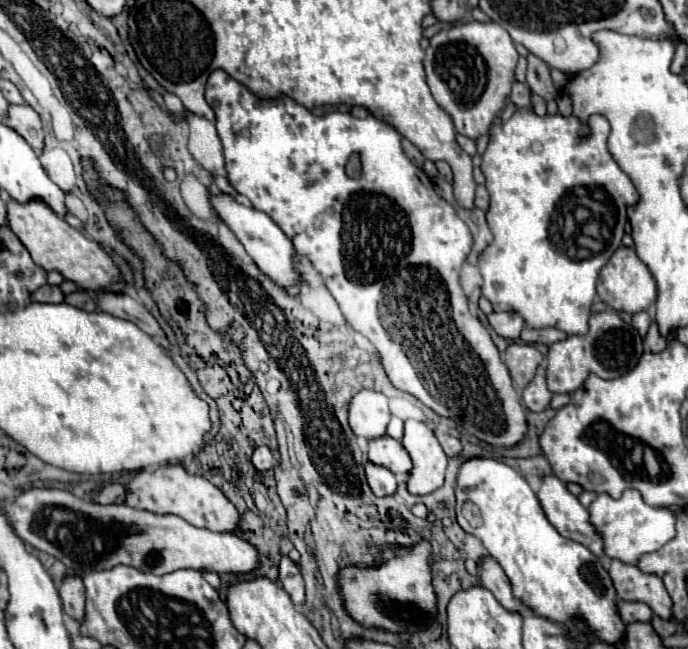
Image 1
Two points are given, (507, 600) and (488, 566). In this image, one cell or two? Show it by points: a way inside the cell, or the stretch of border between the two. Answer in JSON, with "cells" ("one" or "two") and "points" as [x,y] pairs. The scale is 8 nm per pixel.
{"cells":"one","points":[[504,592]]}

